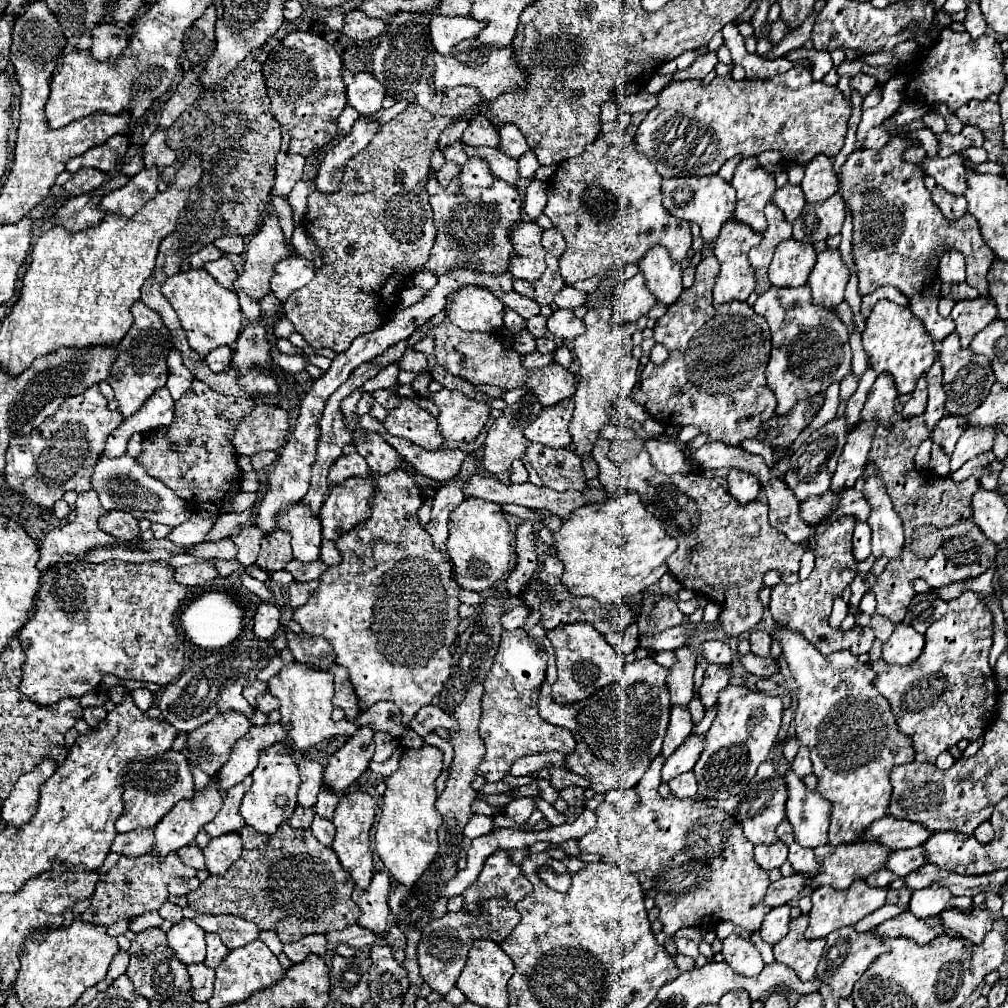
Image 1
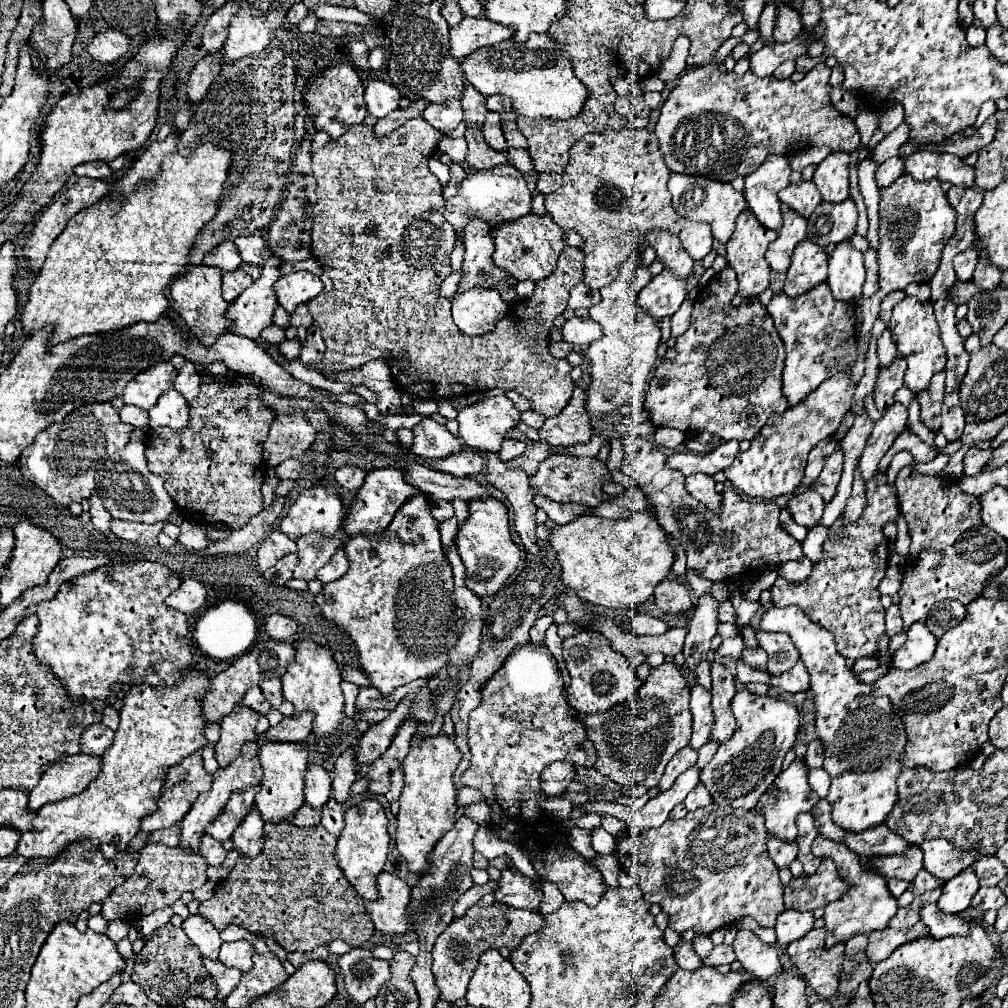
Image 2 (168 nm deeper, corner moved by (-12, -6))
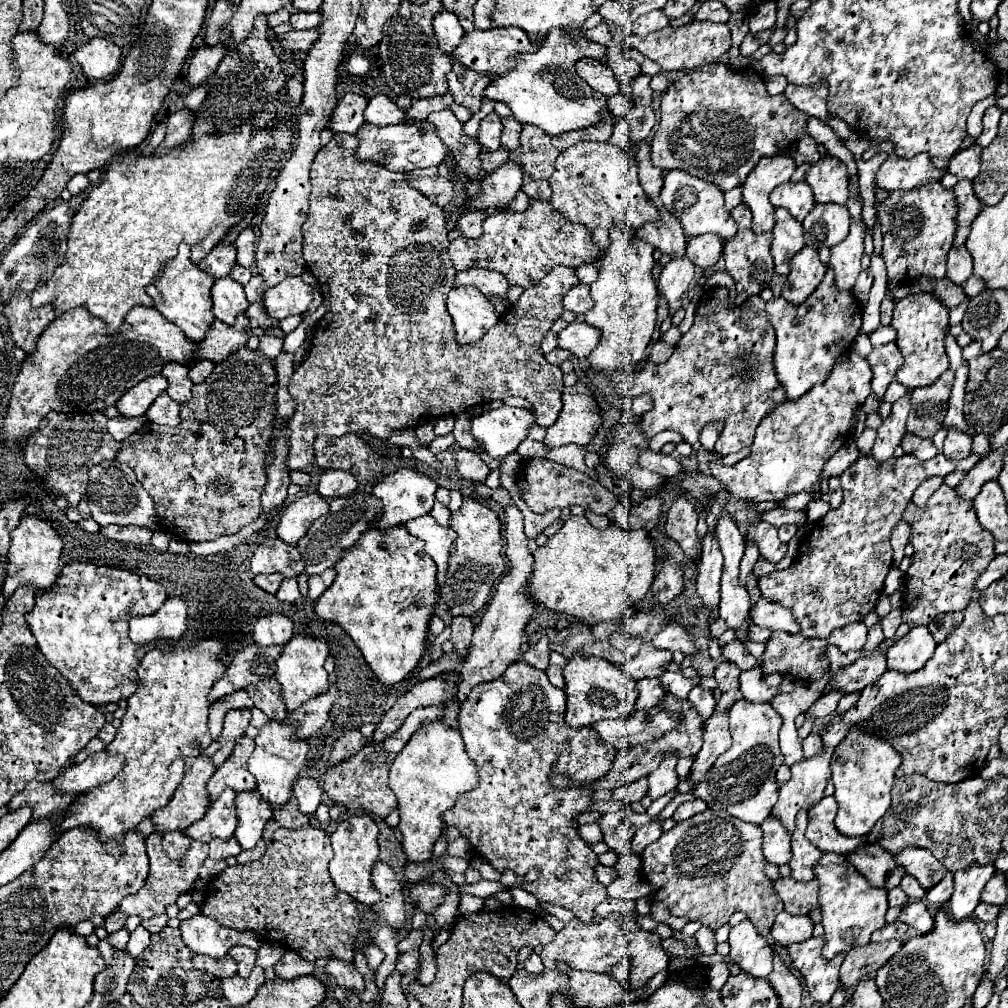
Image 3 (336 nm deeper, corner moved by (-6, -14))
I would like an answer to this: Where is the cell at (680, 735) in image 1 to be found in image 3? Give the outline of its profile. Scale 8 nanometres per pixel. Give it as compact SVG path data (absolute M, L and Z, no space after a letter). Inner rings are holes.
M692 688L688 694L688 700L692 702L692 706L696 708L696 712L700 714L702 720L708 720L708 716L714 712L716 700L712 696L712 690L702 690L702 688Z

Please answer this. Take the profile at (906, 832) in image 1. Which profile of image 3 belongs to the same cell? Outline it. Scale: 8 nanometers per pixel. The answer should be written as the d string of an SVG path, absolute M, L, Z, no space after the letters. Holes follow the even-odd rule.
M824 796L816 806L808 810L808 828L806 838L816 844L822 852L852 854L858 846L866 844L866 838L848 838L842 836L834 826L834 804L832 796Z

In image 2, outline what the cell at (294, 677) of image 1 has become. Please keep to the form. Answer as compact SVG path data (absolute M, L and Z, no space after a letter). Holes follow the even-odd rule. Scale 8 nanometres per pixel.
M302 640L296 646L296 656L288 664L286 674L282 676L282 692L284 698L290 700L296 708L296 716L304 710L310 710L316 714L314 718L314 734L326 736L330 734L344 718L344 694L340 690L340 676L338 676L338 664L332 658L332 652L324 646L318 646L312 640Z

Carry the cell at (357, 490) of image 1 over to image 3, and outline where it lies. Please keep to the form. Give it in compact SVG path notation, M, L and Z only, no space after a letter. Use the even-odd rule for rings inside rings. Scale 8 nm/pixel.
M400 468L398 472L394 474L388 474L384 476L384 480L380 480L378 484L374 484L372 488L372 496L376 496L380 502L382 502L382 514L372 520L368 524L368 528L376 528L376 530L386 530L386 528L392 528L392 526L398 526L398 524L404 524L412 518L418 518L418 516L424 516L432 510L432 504L434 504L434 492L436 492L436 484L426 476L426 474L420 474L412 468Z

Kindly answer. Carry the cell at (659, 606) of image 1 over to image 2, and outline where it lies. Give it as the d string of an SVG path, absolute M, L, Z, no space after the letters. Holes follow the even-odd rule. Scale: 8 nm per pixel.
M666 578L658 588L654 588L654 600L656 606L670 616L682 616L692 608L690 590L686 588L686 582L680 578Z

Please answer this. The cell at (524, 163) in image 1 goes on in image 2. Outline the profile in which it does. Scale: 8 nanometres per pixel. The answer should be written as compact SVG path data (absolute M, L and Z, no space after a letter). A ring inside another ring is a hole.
M508 148L506 154L508 154L508 160L510 160L522 174L534 174L534 168L532 168L532 160L530 160L528 150Z

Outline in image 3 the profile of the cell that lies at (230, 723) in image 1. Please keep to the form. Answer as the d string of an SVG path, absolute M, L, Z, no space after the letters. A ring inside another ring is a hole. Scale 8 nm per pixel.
M244 708L244 710L232 710L232 712L226 714L226 718L224 718L224 728L222 728L222 734L220 734L220 738L218 738L220 748L218 748L218 752L212 756L214 766L224 764L224 760L230 756L230 752L232 752L236 740L238 740L240 736L244 736L248 724L250 724L250 710L248 710L248 708Z

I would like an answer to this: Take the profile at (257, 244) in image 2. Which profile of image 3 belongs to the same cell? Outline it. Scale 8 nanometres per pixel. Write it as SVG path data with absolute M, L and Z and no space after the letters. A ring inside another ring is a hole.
M244 228L238 238L234 240L234 246L238 250L238 264L242 268L254 266L254 254L256 254L256 234L252 228Z

